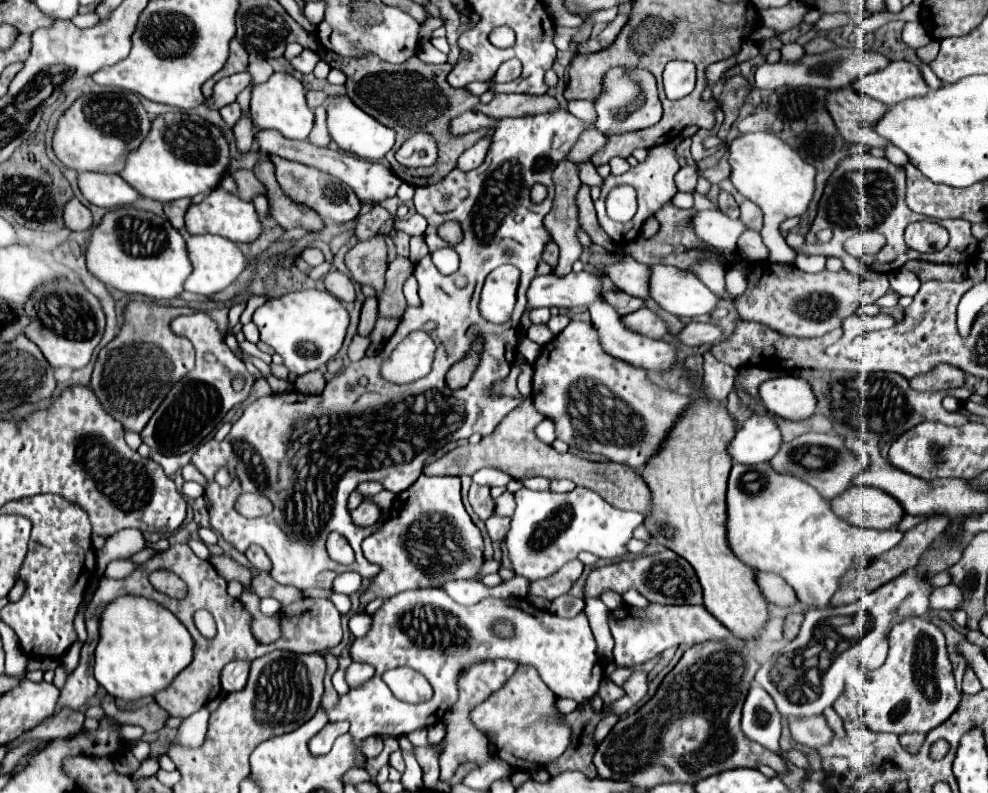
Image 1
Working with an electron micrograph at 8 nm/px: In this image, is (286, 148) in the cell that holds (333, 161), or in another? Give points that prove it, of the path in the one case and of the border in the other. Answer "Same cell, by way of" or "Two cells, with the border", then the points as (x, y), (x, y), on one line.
Same cell, by way of (309, 161)

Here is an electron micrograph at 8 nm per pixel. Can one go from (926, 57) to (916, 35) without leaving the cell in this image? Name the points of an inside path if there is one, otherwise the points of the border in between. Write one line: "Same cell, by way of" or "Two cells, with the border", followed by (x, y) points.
Two cells, with the border (916, 51), (917, 49), (929, 44), (933, 39)

